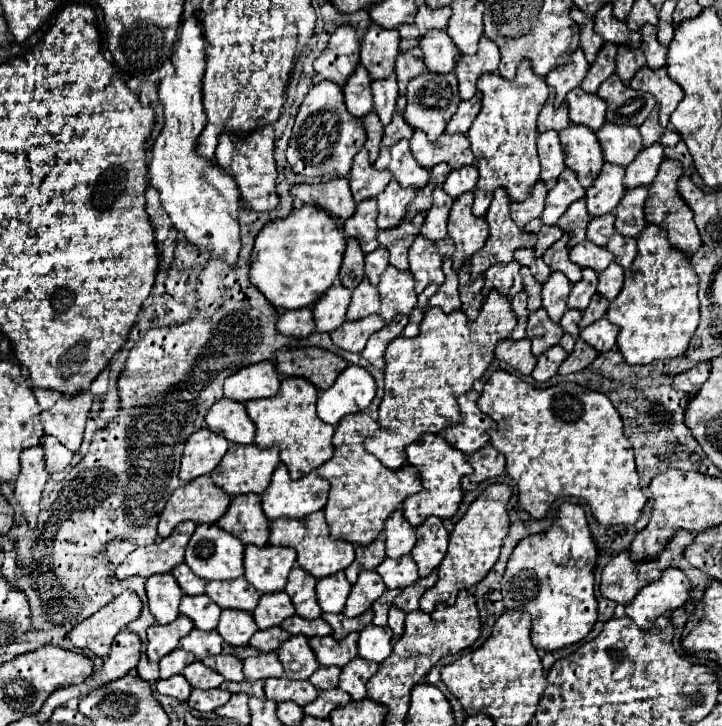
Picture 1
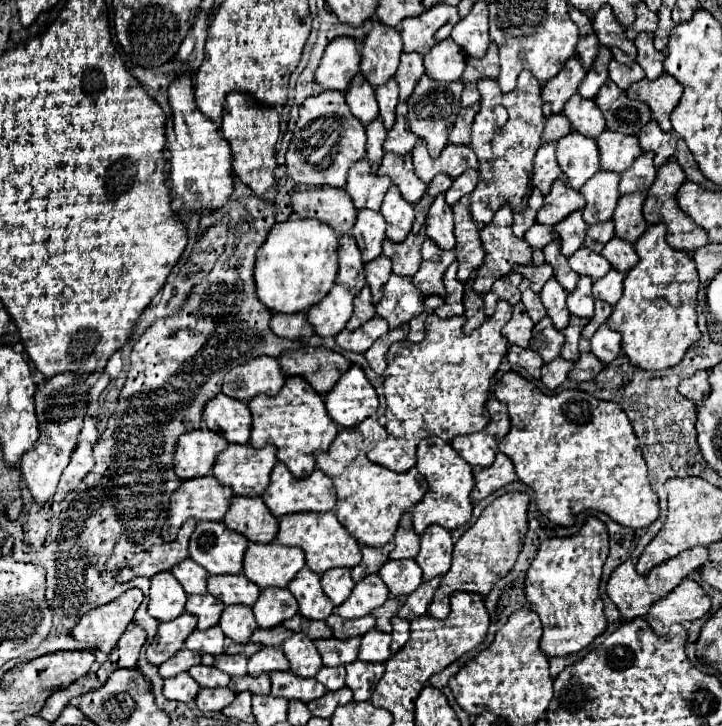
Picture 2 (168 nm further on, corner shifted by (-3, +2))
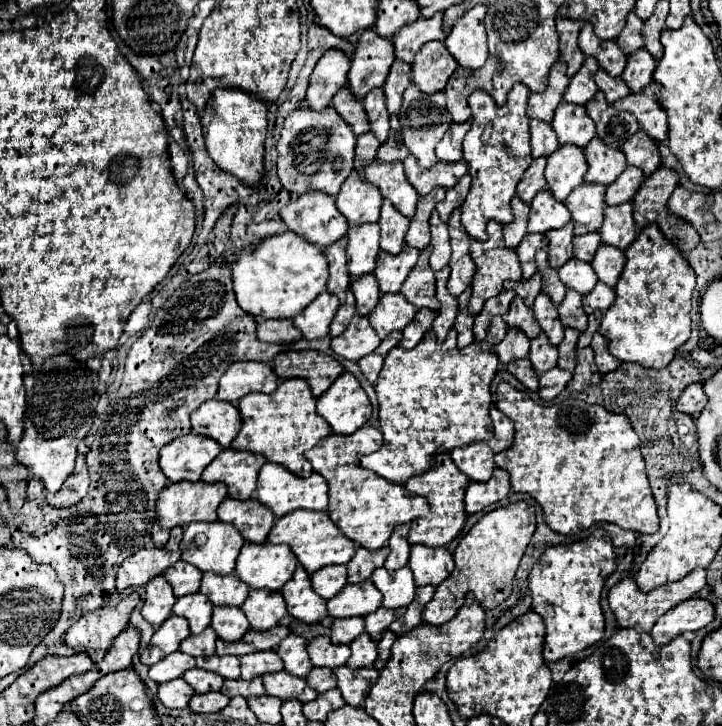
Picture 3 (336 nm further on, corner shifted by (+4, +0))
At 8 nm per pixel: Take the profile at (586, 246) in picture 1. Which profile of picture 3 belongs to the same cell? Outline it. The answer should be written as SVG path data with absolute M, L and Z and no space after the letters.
M570 259L566 265L562 265L558 269L558 275L560 275L560 281L568 287L568 289L574 289L582 295L588 295L594 285L598 283L598 277L592 269L590 263L584 263L580 259Z

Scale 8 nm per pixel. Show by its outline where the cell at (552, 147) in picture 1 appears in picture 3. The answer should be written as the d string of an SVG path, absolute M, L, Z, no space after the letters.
M546 157L534 159L532 165L526 169L524 177L522 177L520 183L518 183L518 191L516 191L516 195L518 195L526 205L530 205L530 201L534 199L534 195L546 187L544 167L546 167Z

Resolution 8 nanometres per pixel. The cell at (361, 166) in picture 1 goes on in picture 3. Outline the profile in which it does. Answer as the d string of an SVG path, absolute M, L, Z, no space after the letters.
M356 171L350 173L336 195L336 207L348 219L348 225L376 223L380 217L380 205L380 191L372 183L362 181Z

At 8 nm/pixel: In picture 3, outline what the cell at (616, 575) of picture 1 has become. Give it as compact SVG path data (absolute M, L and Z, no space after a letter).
M694 569L692 573L688 573L682 581L676 581L676 583L668 583L668 585L662 585L660 589L654 589L650 593L642 593L638 589L638 585L634 583L632 577L628 579L622 579L616 587L610 589L610 595L608 595L608 603L610 603L610 609L614 611L616 615L616 621L620 627L624 629L642 629L642 631L650 631L652 625L658 621L658 617L662 617L666 611L670 611L672 607L676 607L678 603L686 601L686 599L692 599L700 589L706 587L706 571L704 569Z

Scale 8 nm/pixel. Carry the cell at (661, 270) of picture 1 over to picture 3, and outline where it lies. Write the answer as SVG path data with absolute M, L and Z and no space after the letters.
M656 225L644 227L626 249L626 265L614 287L616 301L600 323L600 333L608 341L608 353L620 361L632 361L642 367L666 367L674 359L676 349L690 337L690 301L694 285L694 269L682 253L666 241Z

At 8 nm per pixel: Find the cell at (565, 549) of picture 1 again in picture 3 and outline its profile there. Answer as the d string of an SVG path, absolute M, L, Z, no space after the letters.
M596 531L588 541L576 541L572 545L548 547L530 571L532 611L536 611L546 623L544 659L560 661L572 653L584 651L604 637L604 615L600 609L602 587L608 575L616 571L616 553L612 539L606 531Z

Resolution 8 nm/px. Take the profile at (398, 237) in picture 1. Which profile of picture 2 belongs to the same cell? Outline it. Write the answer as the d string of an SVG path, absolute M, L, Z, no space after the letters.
M421 231L417 235L409 233L401 243L395 243L391 239L383 241L383 255L387 255L393 261L393 271L397 275L413 277L413 273L419 269L423 239L425 239L425 233Z

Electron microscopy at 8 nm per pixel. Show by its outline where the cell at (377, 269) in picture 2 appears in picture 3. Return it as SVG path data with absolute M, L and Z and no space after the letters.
M364 275L352 281L352 291L356 297L356 311L364 317L368 317L372 313L372 309L378 305L380 299L380 289L378 289L378 281L374 275Z

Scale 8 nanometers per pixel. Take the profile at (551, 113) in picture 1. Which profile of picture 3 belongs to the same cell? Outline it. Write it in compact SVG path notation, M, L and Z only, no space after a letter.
M530 121L530 143L532 143L532 157L550 157L558 147L558 137L552 127L544 121Z

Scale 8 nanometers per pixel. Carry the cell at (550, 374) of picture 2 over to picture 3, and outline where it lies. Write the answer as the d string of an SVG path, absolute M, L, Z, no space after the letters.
M558 367L542 373L540 375L540 391L538 391L540 399L542 401L552 401L568 385L570 379L572 379L572 373L564 371L564 369L558 369Z

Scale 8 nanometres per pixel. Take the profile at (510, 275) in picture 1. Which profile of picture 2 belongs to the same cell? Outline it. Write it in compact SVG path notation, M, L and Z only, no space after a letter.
M507 273L503 277L499 277L499 281L493 283L491 291L485 295L485 313L491 317L495 311L495 303L497 299L507 299L511 305L519 303L521 293L519 293L519 283L521 283L521 275L517 273Z

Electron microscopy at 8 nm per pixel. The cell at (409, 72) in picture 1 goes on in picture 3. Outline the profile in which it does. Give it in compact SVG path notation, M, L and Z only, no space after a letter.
M394 61L392 63L392 69L390 69L390 75L386 79L386 85L384 85L384 95L386 95L386 107L388 107L388 113L396 115L400 111L400 105L402 105L402 93L406 91L406 87L410 85L410 65L404 63L404 61Z

